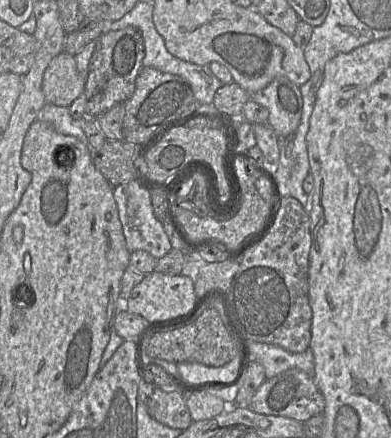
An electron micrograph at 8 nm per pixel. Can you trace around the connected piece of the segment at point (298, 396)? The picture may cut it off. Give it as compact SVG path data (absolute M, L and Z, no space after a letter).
M293 368L266 379L251 398L247 408L258 414L287 417L305 422L311 417L323 413L325 399L317 388L312 375Z

